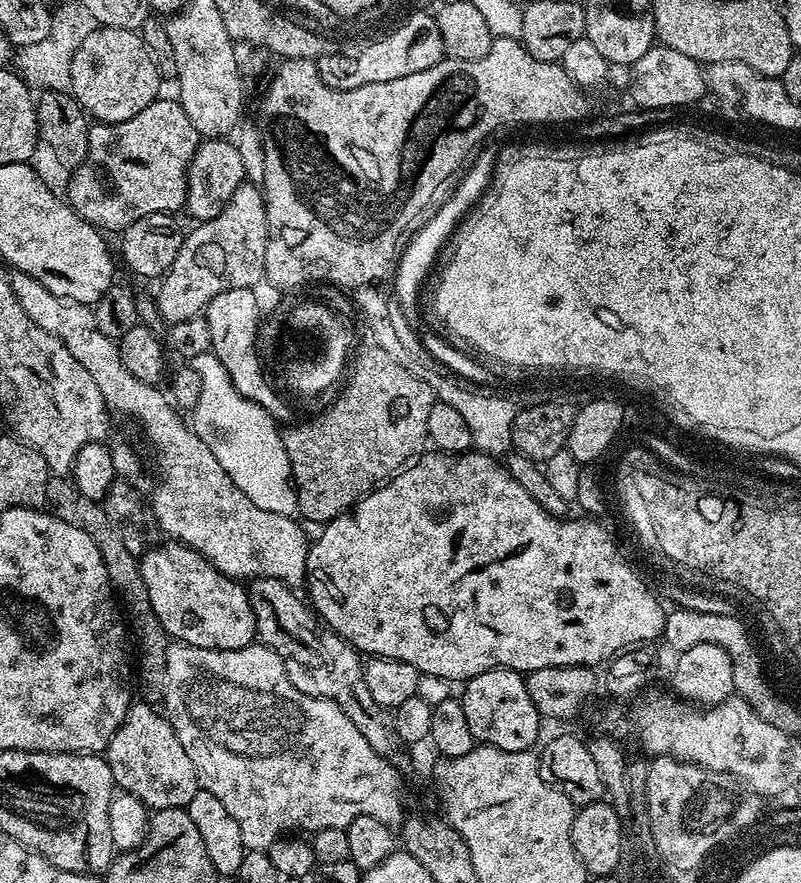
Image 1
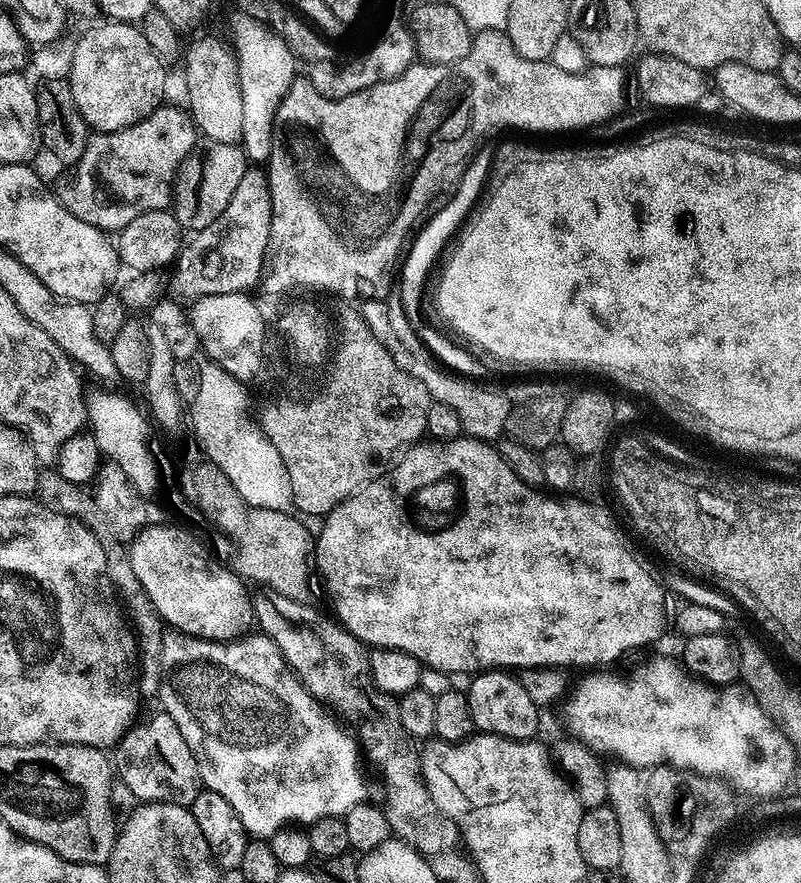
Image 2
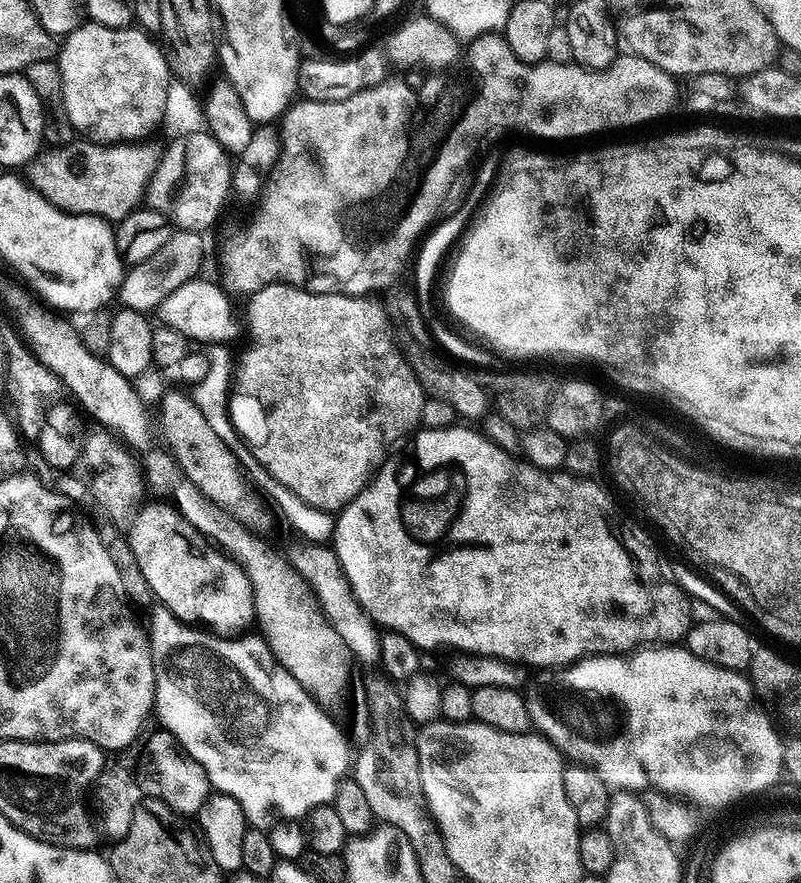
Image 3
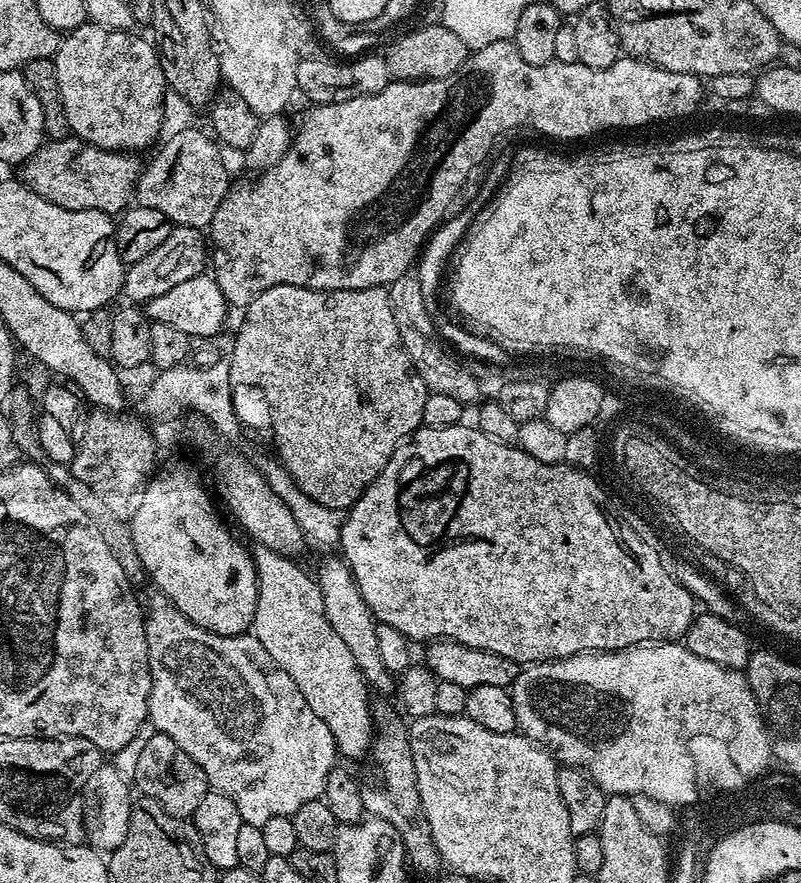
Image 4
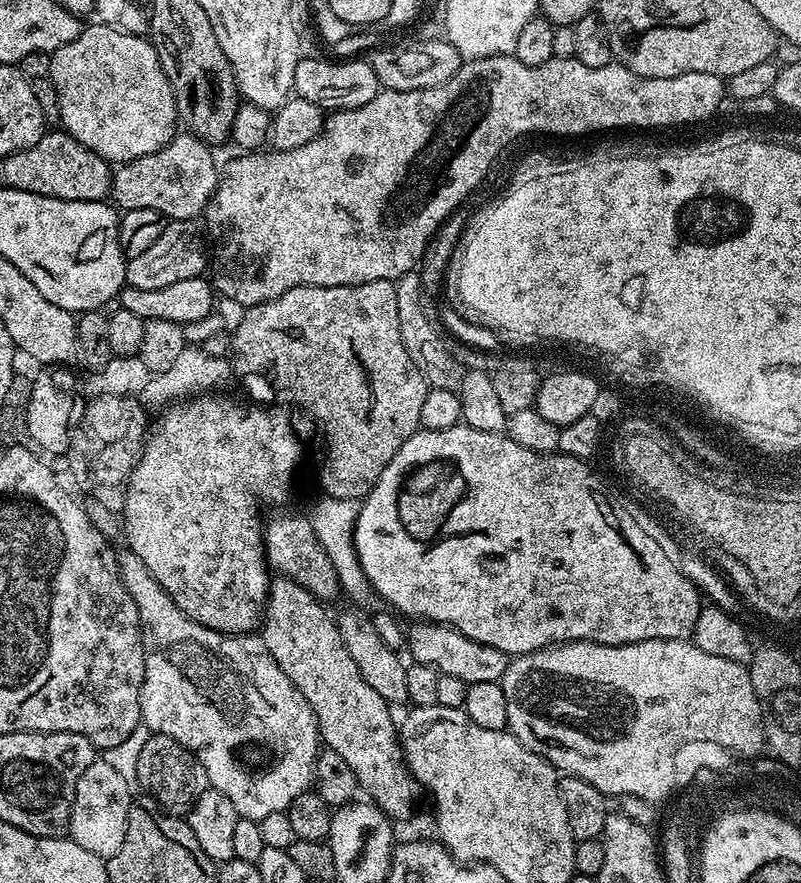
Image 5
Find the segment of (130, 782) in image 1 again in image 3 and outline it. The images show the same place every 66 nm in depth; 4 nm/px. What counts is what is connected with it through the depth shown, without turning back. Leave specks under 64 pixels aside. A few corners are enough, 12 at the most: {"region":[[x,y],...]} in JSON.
{"region":[[169,732],[143,741],[134,767],[145,797],[195,817],[206,770]]}

